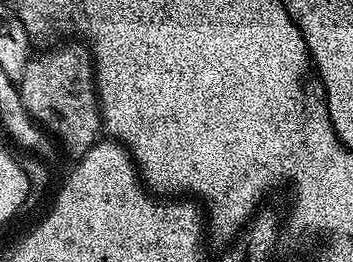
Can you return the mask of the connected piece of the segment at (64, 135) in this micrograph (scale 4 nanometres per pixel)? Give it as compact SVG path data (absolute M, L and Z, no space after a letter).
M59 42L56 48L36 51L25 66L25 74L17 82L21 102L33 121L42 126L72 158L84 156L100 139L99 98L95 95L95 65L90 51L82 43Z

